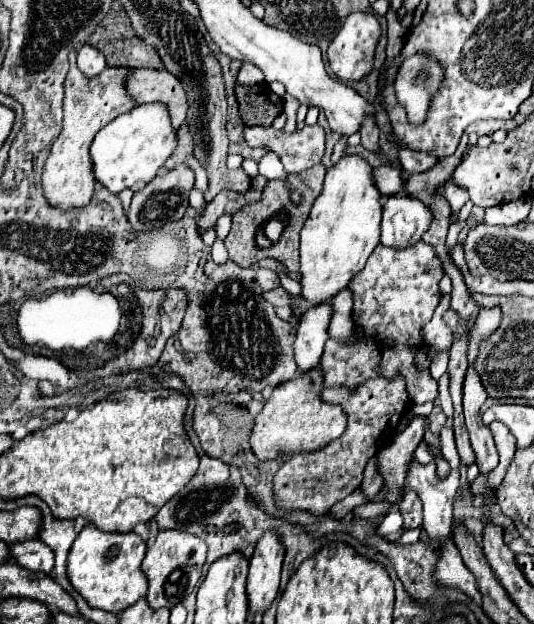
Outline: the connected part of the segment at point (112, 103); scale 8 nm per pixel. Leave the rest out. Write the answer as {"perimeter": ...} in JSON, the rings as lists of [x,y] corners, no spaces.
{"perimeter":[[[69,53],[69,71],[65,79],[65,121],[63,131],[57,137],[57,141],[51,147],[51,153],[43,167],[43,195],[51,207],[57,207],[61,211],[77,209],[89,205],[93,191],[95,191],[95,179],[91,175],[91,157],[89,147],[91,139],[97,135],[99,129],[103,129],[109,121],[113,121],[117,115],[127,113],[135,107],[131,95],[125,91],[125,77],[129,75],[129,69],[125,67],[107,67],[97,77],[85,77],[79,73],[75,65],[75,53]]]}

